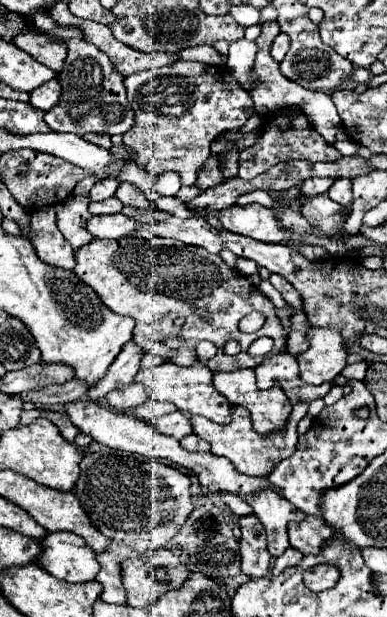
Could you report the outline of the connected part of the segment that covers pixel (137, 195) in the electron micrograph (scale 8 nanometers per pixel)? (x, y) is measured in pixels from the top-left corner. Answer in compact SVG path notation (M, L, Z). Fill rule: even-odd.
M119 183L119 189L115 193L117 199L121 199L123 205L131 205L131 207L137 207L137 209L147 209L147 211L153 211L149 207L149 201L145 199L145 193L141 189L137 189L137 185L131 185L131 183Z

